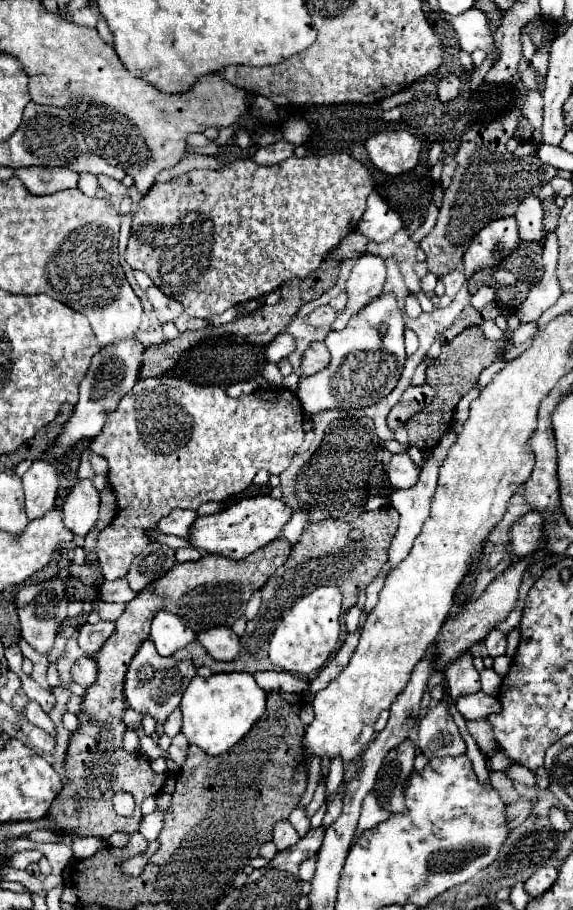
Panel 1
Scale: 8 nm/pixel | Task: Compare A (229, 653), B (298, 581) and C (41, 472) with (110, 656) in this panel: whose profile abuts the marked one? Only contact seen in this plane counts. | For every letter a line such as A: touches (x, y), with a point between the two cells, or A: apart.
A: touches (214, 627)
B: touches (277, 568)
C: apart

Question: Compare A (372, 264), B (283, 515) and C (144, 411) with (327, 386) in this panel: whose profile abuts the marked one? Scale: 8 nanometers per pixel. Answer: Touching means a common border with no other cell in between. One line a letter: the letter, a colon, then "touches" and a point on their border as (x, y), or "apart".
A: touches (355, 314)
B: apart
C: touches (300, 404)

